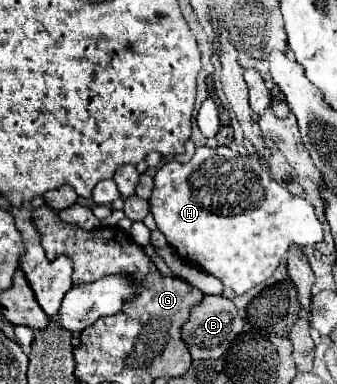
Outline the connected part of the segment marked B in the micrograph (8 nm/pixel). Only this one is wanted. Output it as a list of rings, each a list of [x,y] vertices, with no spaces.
[[[205,296],[201,304],[191,310],[189,322],[183,326],[183,340],[189,346],[193,360],[215,360],[231,348],[231,340],[239,336],[239,332],[247,330],[249,322],[239,314],[235,304],[225,296]]]

